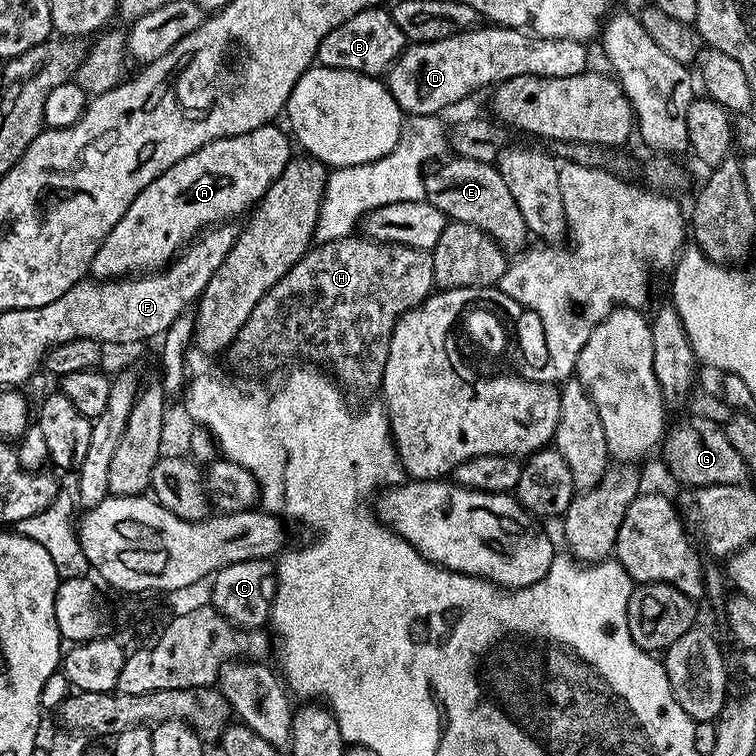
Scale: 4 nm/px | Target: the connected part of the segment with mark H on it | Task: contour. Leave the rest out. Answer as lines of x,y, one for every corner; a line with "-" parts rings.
360,234
325,240
309,247
304,257
250,310
246,326
238,330
230,356
248,364
276,368
287,360
311,362
323,366
338,381
345,393
372,396
381,391
386,362
390,358
390,338
402,314
417,308
434,291
434,262
426,248
411,248
401,244
379,244

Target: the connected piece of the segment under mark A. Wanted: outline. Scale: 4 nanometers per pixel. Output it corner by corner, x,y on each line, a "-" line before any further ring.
275,123
263,124
258,130
250,130
241,136
215,140
202,146
194,154
182,158
182,162
174,162
170,170
154,178
154,182
150,182
150,186
146,186
146,190
139,192
134,202
130,202
130,210
122,214
118,226
114,226
114,230
110,230
102,246
98,246
98,254
94,254
92,259
91,275
99,281
115,280
133,274
144,274
149,270
163,269
205,228
236,218
232,216
243,217
249,209
259,204
268,187
276,181
278,174
282,174
282,170
286,170
286,166
294,158
294,144
289,133
283,127
276,127

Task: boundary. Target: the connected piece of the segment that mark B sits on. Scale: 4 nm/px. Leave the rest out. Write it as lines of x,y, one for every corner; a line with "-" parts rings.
377,6
354,14
354,18
342,22
342,26
334,26
334,30
330,30
326,38
322,38
316,51
316,60
322,68
354,70
380,78
400,57
405,47
404,35
394,23
391,11
387,7

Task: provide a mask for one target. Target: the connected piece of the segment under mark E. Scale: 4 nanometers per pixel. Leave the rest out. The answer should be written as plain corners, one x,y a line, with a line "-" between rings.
453,155
451,159
440,162
445,164
437,163
433,172
432,169
425,171
425,197
431,204
438,206
438,210
442,210
442,214
446,214
449,221
457,220
478,226
486,235
492,237
505,253
519,253
525,247
523,244
524,236
526,237
522,210
518,210
518,202
514,202
514,197
506,187
506,182
502,182
502,174
495,164
457,155

